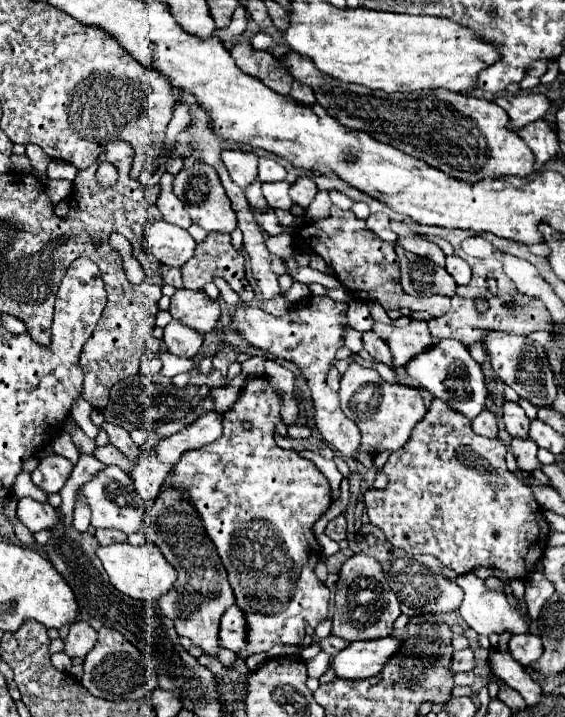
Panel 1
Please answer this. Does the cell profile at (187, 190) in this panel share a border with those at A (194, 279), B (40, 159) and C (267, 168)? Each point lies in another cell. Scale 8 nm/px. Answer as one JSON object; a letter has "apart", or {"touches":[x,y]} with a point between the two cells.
{"A":{"touches":[220,232]},"B":"apart","C":"apart"}

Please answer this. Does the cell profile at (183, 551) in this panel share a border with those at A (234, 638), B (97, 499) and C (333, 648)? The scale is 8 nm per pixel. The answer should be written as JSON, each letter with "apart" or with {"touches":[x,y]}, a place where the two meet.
{"A":{"touches":[219,624]},"B":{"touches":[142,518]},"C":"apart"}

